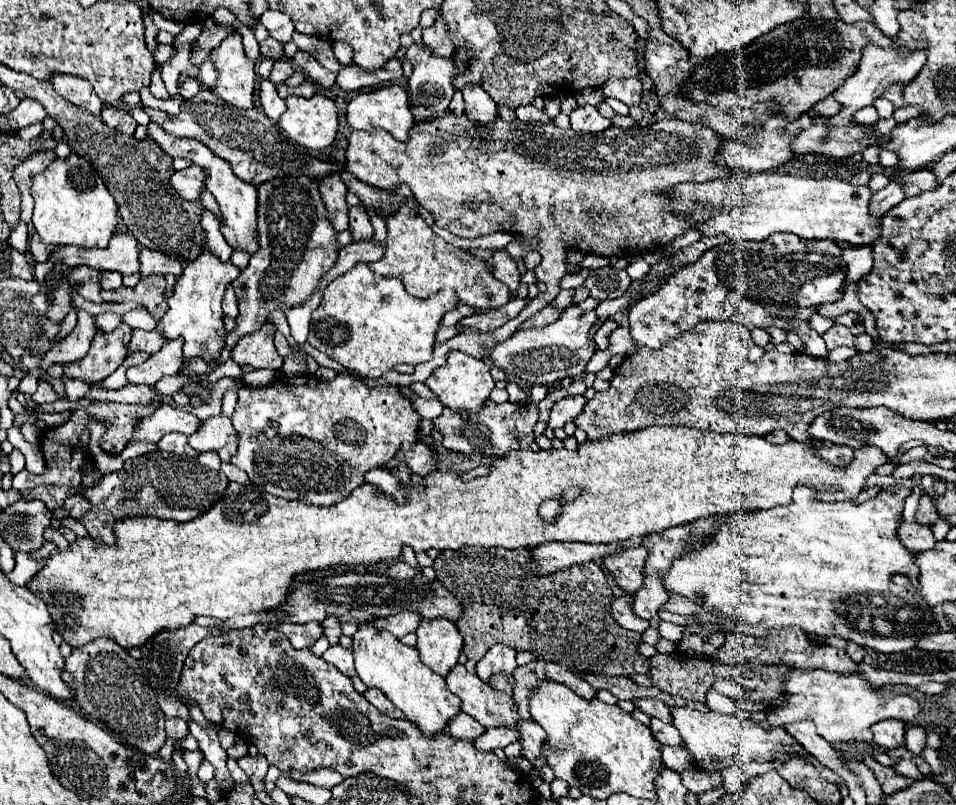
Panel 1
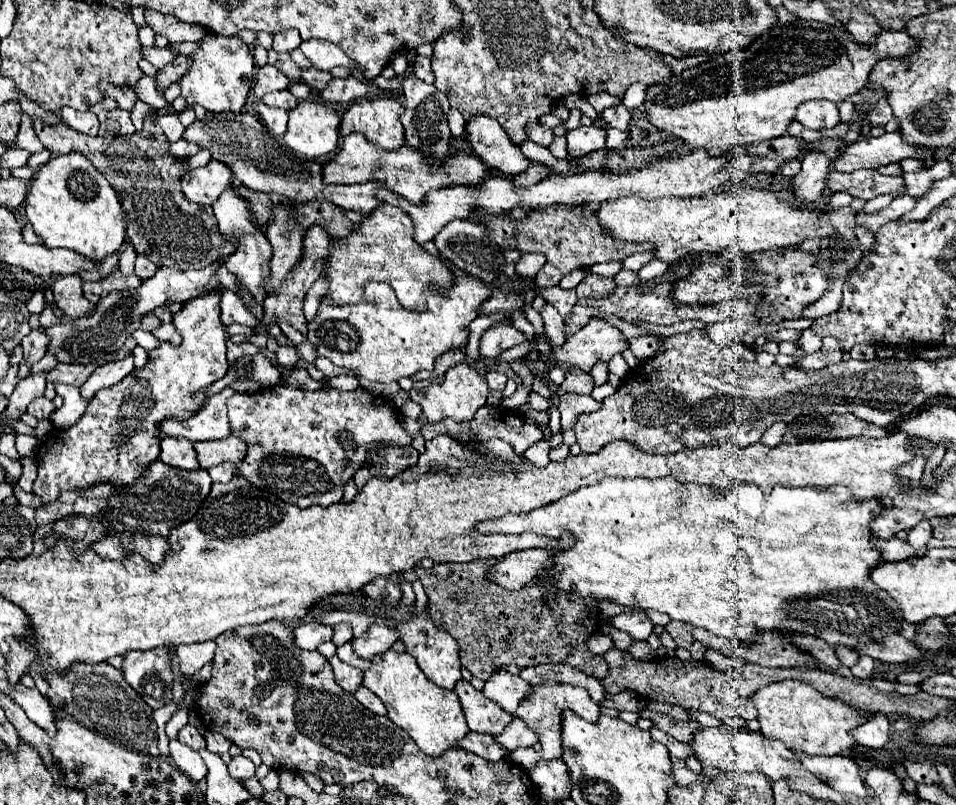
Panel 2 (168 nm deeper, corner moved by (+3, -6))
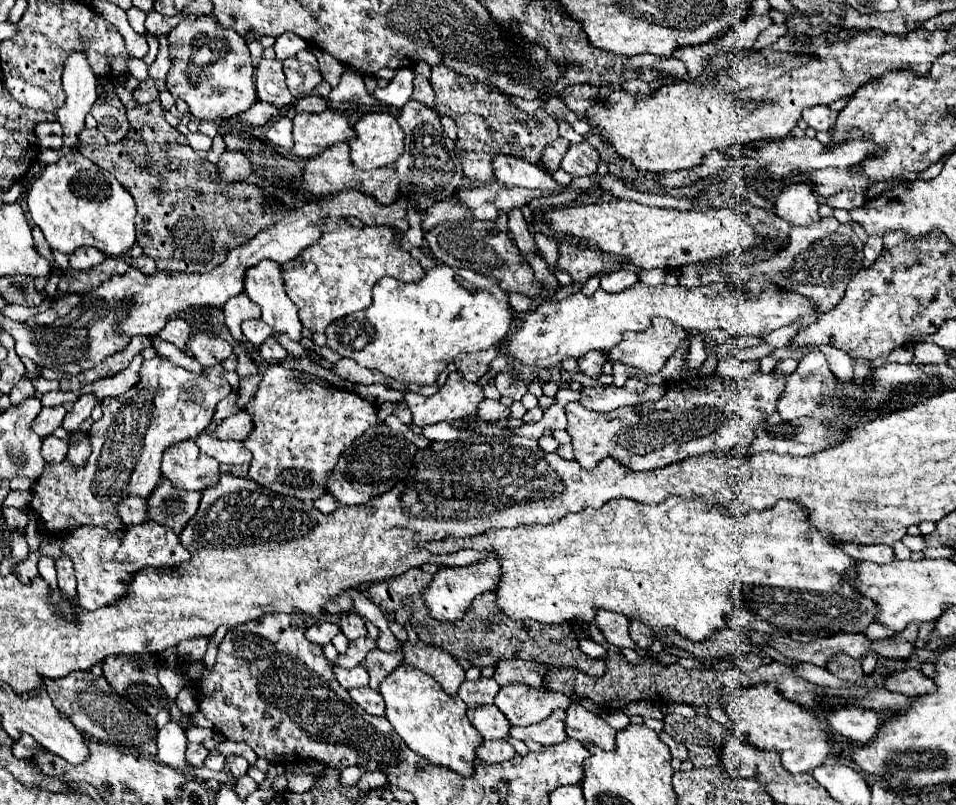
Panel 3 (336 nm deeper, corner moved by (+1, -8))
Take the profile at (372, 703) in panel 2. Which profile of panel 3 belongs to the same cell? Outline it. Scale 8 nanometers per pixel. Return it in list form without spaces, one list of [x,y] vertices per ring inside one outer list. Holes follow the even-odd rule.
[[[356,687],[350,689],[350,697],[356,705],[360,705],[370,715],[384,715],[384,699],[378,691],[370,687]]]

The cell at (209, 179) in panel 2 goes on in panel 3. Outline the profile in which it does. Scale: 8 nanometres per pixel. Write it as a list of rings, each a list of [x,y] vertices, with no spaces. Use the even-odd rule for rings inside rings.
[[[224,151],[218,163],[220,171],[220,181],[230,183],[230,181],[246,181],[248,175],[254,173],[254,167],[250,159],[242,151]]]

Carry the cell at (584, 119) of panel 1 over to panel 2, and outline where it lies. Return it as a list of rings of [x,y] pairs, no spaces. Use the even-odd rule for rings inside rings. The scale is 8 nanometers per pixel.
[[[580,125],[572,131],[568,131],[566,139],[568,139],[568,155],[570,157],[582,157],[582,155],[588,155],[588,153],[604,147],[606,131],[598,129],[594,125],[590,125],[590,127]]]

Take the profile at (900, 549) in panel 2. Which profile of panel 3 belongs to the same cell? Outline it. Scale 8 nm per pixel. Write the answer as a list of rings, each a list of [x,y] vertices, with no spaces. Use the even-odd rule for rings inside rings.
[[[840,541],[838,547],[856,561],[872,561],[872,563],[892,563],[894,561],[894,551],[888,545],[860,545],[860,543]]]

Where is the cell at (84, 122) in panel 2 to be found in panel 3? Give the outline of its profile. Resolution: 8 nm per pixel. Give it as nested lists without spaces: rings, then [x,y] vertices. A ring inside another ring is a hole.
[[[84,129],[80,133],[80,141],[82,143],[90,143],[90,145],[108,145],[106,137],[98,129]]]

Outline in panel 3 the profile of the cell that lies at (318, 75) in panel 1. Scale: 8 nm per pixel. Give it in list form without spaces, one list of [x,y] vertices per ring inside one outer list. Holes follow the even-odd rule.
[[[310,47],[310,51],[312,51],[312,53],[314,53],[314,57],[318,59],[318,69],[320,69],[322,77],[324,77],[332,87],[336,87],[346,67],[344,67],[342,63],[338,63],[338,59],[334,59],[332,55],[328,55],[328,53],[326,53],[326,51],[322,51],[322,49]]]

